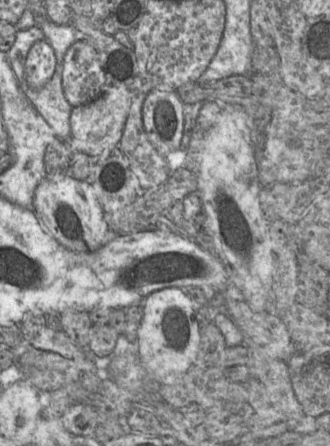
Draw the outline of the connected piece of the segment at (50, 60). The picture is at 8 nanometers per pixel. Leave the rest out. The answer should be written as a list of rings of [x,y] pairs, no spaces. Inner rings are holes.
[[[47,40],[37,41],[30,48],[26,59],[27,84],[34,89],[43,87],[55,73],[56,56]]]

